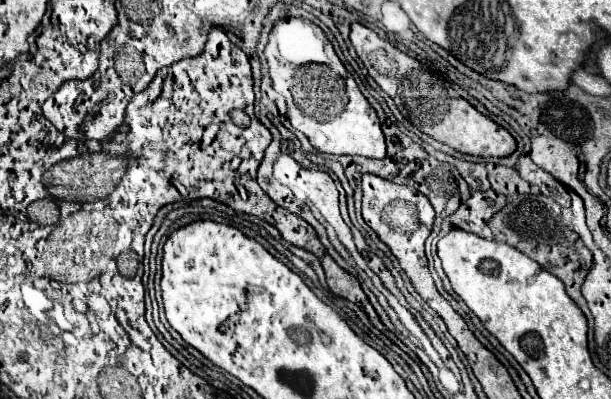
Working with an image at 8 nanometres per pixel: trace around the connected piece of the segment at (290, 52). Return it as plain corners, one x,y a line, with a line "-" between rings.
302,18
278,20
264,50
272,86
286,98
288,120
318,152
384,158
384,132
376,110
358,90
356,80
336,56
330,40
314,22

